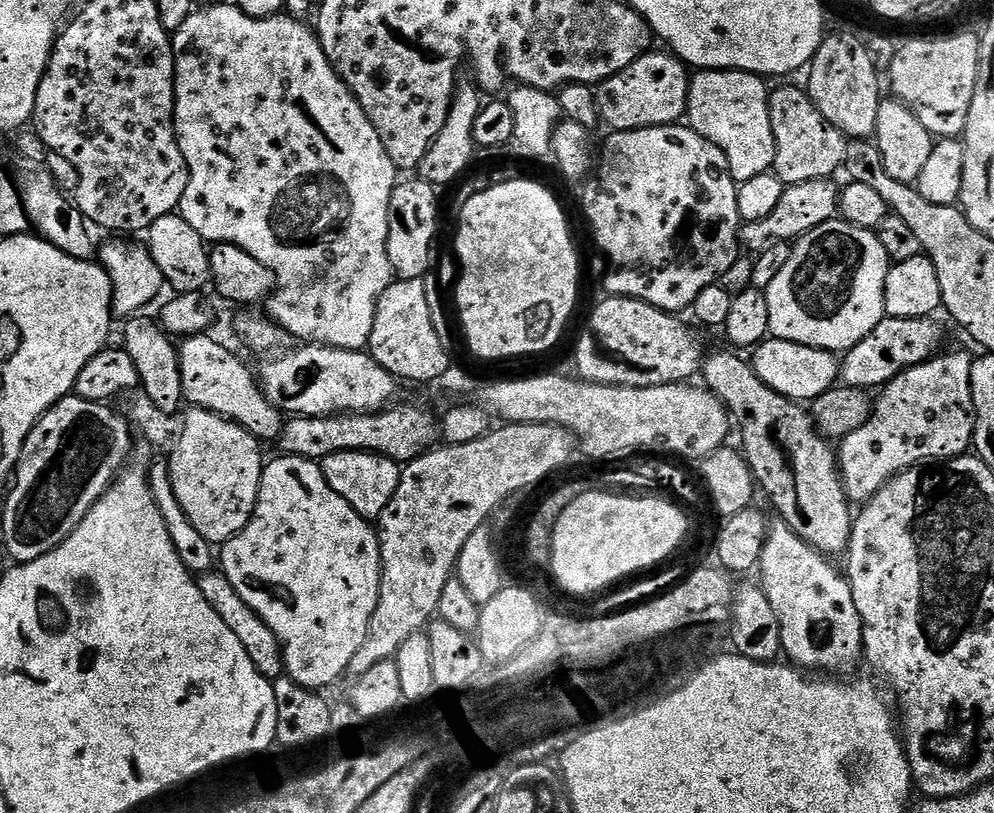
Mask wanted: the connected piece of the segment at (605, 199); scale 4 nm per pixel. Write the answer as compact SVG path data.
M677 122L674 124L650 124L647 128L626 128L611 133L612 137L604 144L604 153L600 156L600 165L583 181L584 193L580 196L580 204L584 207L584 216L592 227L592 236L598 247L604 251L608 259L608 273L604 276L605 293L608 296L629 296L635 300L646 302L664 312L680 314L683 308L691 309L698 294L711 284L719 281L723 274L738 258L740 251L739 230L742 226L738 210L738 182L728 169L726 154L714 142L710 142L702 134L695 132L690 126Z

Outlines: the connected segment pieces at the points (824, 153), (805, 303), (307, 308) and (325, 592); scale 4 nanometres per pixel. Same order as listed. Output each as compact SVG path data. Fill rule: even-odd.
M803 87L800 88L775 88L771 89L770 95L768 97L768 109L770 110L770 122L772 123L772 129L774 130L774 142L776 143L776 157L772 163L772 168L774 169L775 176L780 179L785 186L790 184L801 184L802 182L812 182L814 180L826 180L835 177L835 172L838 173L844 167L844 155L849 146L849 141L846 139L843 132L837 130L837 128L827 120L818 110L818 106L814 106L814 102L808 96L807 91Z
M833 218L814 226L791 245L789 260L766 289L768 297L769 333L777 340L798 342L811 348L825 348L843 354L853 348L878 322L885 319L884 287L890 261L882 242L870 228L859 228L843 218Z
M216 4L213 8L197 7L182 22L180 28L171 33L172 53L176 59L174 127L184 161L188 163L188 185L186 194L182 194L180 199L178 214L186 222L190 222L194 230L198 230L205 242L223 242L238 246L246 250L246 254L258 258L262 266L272 271L274 291L267 297L266 312L289 337L297 336L297 341L300 342L328 344L331 348L359 352L368 348L380 295L394 283L386 242L390 194L398 183L398 169L390 154L386 154L386 146L382 146L378 130L374 130L370 118L366 118L356 95L340 79L340 75L326 58L315 31L304 24L306 23L303 19L296 19L289 14L255 20L242 14L235 6L223 8L222 5Z
M287 454L277 455L277 460L269 459L264 466L264 473L260 479L260 489L256 505L252 511L252 517L246 522L246 526L238 534L234 534L222 545L218 552L218 564L224 577L234 586L234 590L274 630L274 634L280 639L284 648L284 670L286 676L296 684L313 690L324 690L327 684L332 684L340 675L344 676L350 666L350 660L358 653L358 646L366 638L366 630L370 626L370 618L374 614L374 606L378 606L378 594L380 593L380 537L377 529L369 521L342 498L326 482L324 471L319 463L310 460L306 456L290 456Z

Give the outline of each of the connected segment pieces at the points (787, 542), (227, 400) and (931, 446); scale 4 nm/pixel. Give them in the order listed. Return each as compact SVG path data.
M776 522L776 525L773 523L769 527L768 534L764 537L758 565L758 583L766 598L770 598L770 606L774 606L774 614L778 618L783 655L801 669L823 670L828 674L839 673L836 672L839 668L848 668L856 659L859 661L864 647L862 618L858 614L858 606L854 606L854 594L848 585L848 577L832 564L835 563L823 552L798 538L798 534L794 534L788 524Z
M193 334L178 344L181 390L191 407L205 408L233 420L261 442L275 437L286 423L285 413L266 398L255 371L252 372L231 352L208 334Z
M946 352L907 368L905 372L899 372L893 380L883 385L879 393L881 396L877 400L875 397L871 405L867 422L839 441L840 480L853 505L860 506L871 500L881 486L907 468L917 467L921 462L936 462L928 460L936 460L939 456L941 461L947 462L956 456L965 455L973 447L976 430L970 386L973 357L964 352Z

